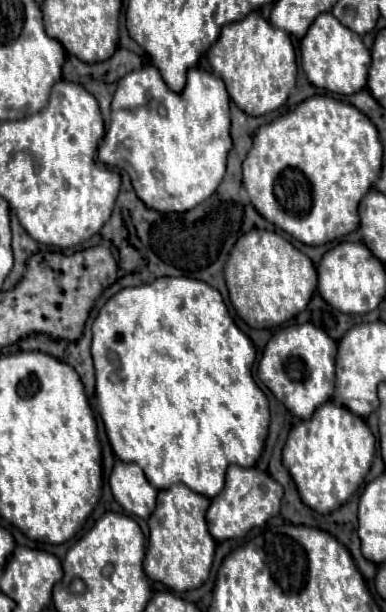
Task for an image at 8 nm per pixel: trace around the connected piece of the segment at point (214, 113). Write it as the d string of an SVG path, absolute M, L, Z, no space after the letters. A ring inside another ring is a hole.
M146 64L118 82L112 100L112 122L98 150L98 160L126 170L136 196L146 204L146 208L158 208L158 212L188 212L216 192L226 172L230 144L230 96L216 74L192 68L184 92L174 94L164 84L158 68Z

